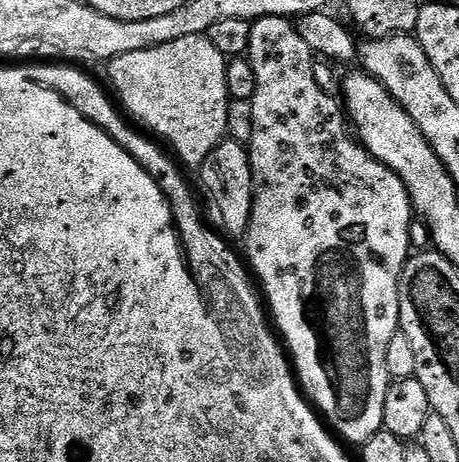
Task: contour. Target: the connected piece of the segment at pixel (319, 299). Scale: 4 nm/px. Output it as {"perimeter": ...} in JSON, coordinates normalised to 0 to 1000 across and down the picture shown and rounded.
{"perimeter":[[[575,35],[549,45],[549,56],[538,128],[542,128],[542,147],[551,154],[551,208],[547,206],[551,279],[538,327],[551,387],[551,452],[542,474],[542,494],[529,513],[534,545],[542,552],[538,571],[549,587],[551,580],[560,587],[560,597],[569,604],[571,619],[577,621],[577,641],[586,647],[588,662],[595,665],[597,688],[603,690],[606,712],[601,710],[601,716],[617,729],[619,751],[634,773],[645,820],[662,855],[680,872],[682,866],[691,872],[688,890],[693,894],[699,890],[697,898],[710,911],[719,909],[715,916],[728,937],[736,935],[747,950],[763,952],[771,965],[784,965],[797,961],[819,935],[832,933],[839,924],[834,868],[843,861],[843,844],[852,829],[843,810],[843,747],[852,740],[852,732],[861,732],[874,706],[869,591],[882,582],[882,567],[895,552],[891,494],[904,483],[904,452],[874,387],[850,364],[834,359],[834,351],[819,346],[773,301],[736,210],[717,206],[697,190],[693,177],[686,177],[686,158],[680,149],[686,115],[678,108],[678,100],[669,100],[669,91],[660,91],[660,82],[651,82],[645,50],[627,35]]]}

